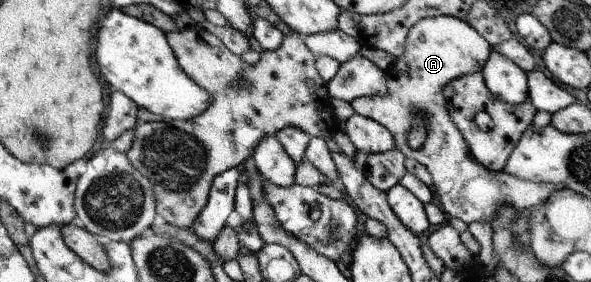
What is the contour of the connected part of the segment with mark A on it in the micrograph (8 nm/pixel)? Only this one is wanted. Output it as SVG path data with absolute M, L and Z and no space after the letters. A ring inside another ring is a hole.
M435 16L434 18L425 18L417 23L412 31L409 32L405 51L401 56L395 57L393 64L384 71L386 77L386 86L388 92L385 96L374 95L373 97L360 97L351 102L356 114L375 120L378 124L387 128L395 138L395 148L405 156L417 160L423 164L429 172L433 182L434 199L447 217L455 218L469 225L473 222L488 222L497 216L497 212L502 205L511 206L516 211L530 210L543 204L553 192L565 188L553 184L535 183L527 180L519 180L507 172L493 172L487 166L480 164L473 156L469 158L470 147L465 141L465 136L457 128L453 118L449 116L448 104L445 101L444 88L459 78L467 74L482 72L485 64L491 55L491 46L488 41L476 29L471 28L467 21L460 20L459 17L453 16ZM419 108L423 110L430 118L425 120L427 128L427 138L423 146L418 151L413 151L407 144L407 134L409 128L413 125L412 111Z

